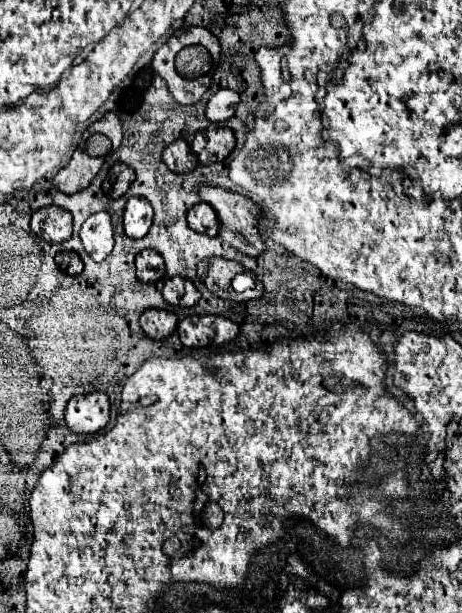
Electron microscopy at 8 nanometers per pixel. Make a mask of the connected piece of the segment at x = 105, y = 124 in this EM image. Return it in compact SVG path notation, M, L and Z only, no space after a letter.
M104 114L102 120L94 122L94 124L86 130L86 136L98 134L98 132L106 134L106 136L112 140L112 146L120 146L120 142L122 142L122 122L118 120L116 114Z

